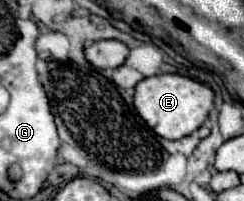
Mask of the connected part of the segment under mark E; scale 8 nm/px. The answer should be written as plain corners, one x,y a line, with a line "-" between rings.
157,74
143,78
135,86
133,106
143,122
155,130
157,136
167,140
179,140
193,134
213,108
213,90
193,78
181,74

